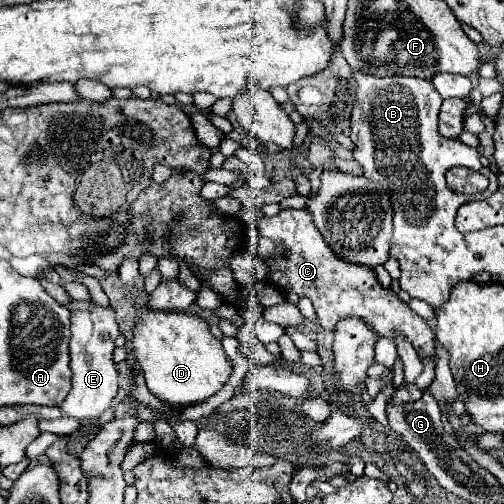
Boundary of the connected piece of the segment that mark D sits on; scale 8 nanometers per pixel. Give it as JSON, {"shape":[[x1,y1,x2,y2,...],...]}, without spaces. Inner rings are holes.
{"shape":[[145,304,139,306,131,344,135,360,145,372,151,394,173,406,205,402,225,386,233,372,231,360,227,358,221,340,211,334,207,320,191,312,167,312,153,310]]}

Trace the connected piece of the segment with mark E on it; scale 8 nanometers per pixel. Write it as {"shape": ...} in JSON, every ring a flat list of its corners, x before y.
{"shape":[[91,302,91,310,75,310,71,312,71,340,69,340,69,356,71,356,71,372,73,372,73,388,61,410,77,420,83,420,85,426,79,428,81,434,89,434,95,430,91,420,95,420,101,412,111,406,111,400,117,394,117,370,113,362,115,338,119,336,119,326,115,322,115,312,111,308,103,308]]}

